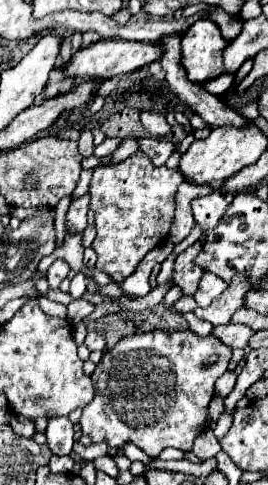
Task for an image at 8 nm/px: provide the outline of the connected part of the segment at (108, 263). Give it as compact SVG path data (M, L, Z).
M137 151L121 163L103 165L93 171L89 205L95 211L97 237L91 247L97 253L97 269L121 283L155 245L167 239L175 213L175 189L183 181L185 177L177 169L167 169L165 165L155 167L143 151Z

